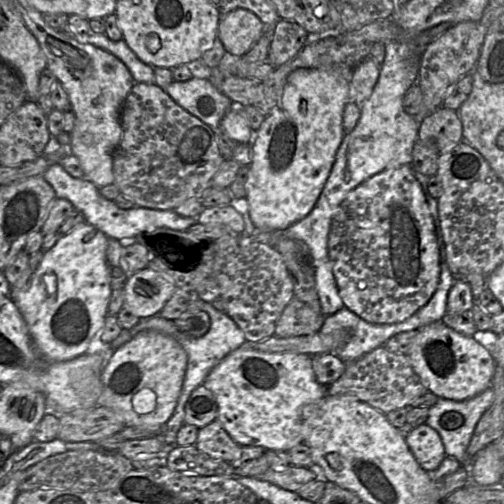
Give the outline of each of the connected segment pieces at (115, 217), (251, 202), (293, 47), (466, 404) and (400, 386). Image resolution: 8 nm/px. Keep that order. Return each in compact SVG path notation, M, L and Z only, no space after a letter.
M60 164L51 165L42 176L54 189L56 198L70 201L75 210L84 215L87 223L102 231L109 239L120 241L122 245L144 232L158 228L186 231L197 222L194 217L183 217L170 209L159 210L137 206L131 209L119 208L114 200L108 200L102 196L99 187L91 181L72 177Z
M347 66L298 68L288 76L277 104L261 124L253 144L245 199L250 221L257 229L285 230L306 217L314 207L346 134L343 113L346 104L350 102L352 71Z
M279 19L270 43L268 62L274 69L293 58L306 44L308 32L295 22Z
M491 386L490 388L486 389L485 391L476 395L475 397L464 401L454 401L439 398L439 400L432 407L429 408L429 414L425 424L434 429L439 434L442 443L444 445L446 455L444 460L441 462L441 464L435 471L427 472L433 481L441 479L442 477L445 477L447 475L453 474L461 467L461 464L464 462L468 464L469 469L469 465L471 464L472 458L467 457L467 448L469 446L469 443L471 441L477 423L479 422L482 415L493 404L493 401L494 401L494 393Z
M385 347L376 348L357 360L345 363L344 374L326 387L327 395L353 396L384 414L409 406L427 392L408 357L390 352Z

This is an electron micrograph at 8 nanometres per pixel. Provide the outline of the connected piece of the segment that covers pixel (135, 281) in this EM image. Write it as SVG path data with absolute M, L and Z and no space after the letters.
M147 266L128 276L123 307L140 319L157 316L176 288L171 280Z

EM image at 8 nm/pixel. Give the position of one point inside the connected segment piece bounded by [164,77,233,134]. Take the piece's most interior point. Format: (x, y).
(198, 96)

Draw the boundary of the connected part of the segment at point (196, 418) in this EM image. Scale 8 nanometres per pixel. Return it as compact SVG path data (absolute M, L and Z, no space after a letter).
M200 385L190 395L185 406L184 423L199 429L216 421L218 406L212 392Z

